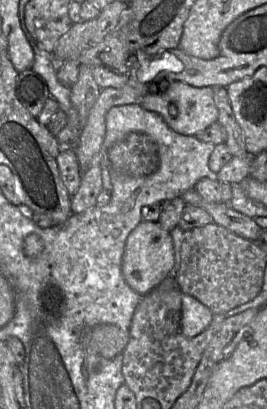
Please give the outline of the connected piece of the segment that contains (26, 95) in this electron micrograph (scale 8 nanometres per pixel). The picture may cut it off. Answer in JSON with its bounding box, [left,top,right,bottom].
[16,69,50,117]

